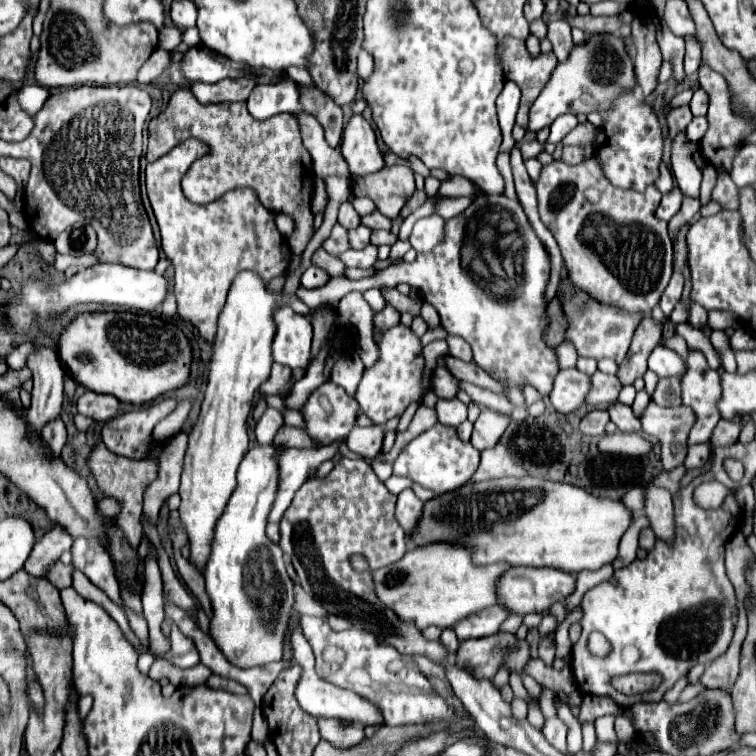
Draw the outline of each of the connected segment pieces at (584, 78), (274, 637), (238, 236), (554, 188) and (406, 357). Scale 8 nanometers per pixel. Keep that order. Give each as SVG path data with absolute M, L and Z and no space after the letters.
M612 34L592 36L584 46L574 46L570 58L556 66L550 82L544 86L540 96L530 108L528 130L538 132L550 126L560 114L588 114L604 112L612 100L624 90L634 86L634 66L624 50L624 40Z
M274 444L268 446L254 446L246 452L240 468L238 468L238 486L224 508L212 540L212 552L204 568L206 578L206 592L212 600L214 618L210 624L210 636L214 638L220 652L226 660L238 668L254 668L282 658L282 640L288 628L290 612L292 612L292 580L286 576L286 568L282 562L282 550L266 536L266 522L272 510L276 492L278 492L278 464L276 464L278 450Z
M200 140L180 142L168 154L146 166L146 190L162 234L162 250L174 266L178 314L190 320L204 340L212 342L234 276L242 270L254 270L264 280L272 280L288 270L292 252L288 240L274 224L274 214L260 204L250 188L230 190L210 204L194 204L184 196L180 180L190 164L206 152L208 148Z
M596 156L576 166L554 160L542 166L534 186L540 218L554 234L572 282L604 304L650 314L672 276L668 226L654 214L662 198L658 188L650 186L646 192L614 188L604 180Z
M402 324L386 330L378 347L380 360L376 366L364 370L364 376L358 384L354 398L360 404L362 412L374 424L386 424L390 418L402 416L402 412L408 408L410 402L420 400L422 396L420 376L424 368L424 358L422 358L420 340L412 334L410 328L404 328Z

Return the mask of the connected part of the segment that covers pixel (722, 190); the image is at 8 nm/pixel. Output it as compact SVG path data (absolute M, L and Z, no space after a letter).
M718 174L718 182L712 190L712 200L722 206L722 210L738 208L738 188L728 174Z

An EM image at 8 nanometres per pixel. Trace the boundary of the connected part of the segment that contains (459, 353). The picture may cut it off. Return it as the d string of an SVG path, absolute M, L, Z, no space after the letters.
M448 336L446 342L448 342L448 346L450 346L450 354L452 354L454 358L466 360L466 346L468 346L466 340L462 340L460 336Z

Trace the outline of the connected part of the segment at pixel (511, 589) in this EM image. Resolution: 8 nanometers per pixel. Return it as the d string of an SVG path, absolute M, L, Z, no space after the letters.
M512 568L498 582L498 602L516 614L546 612L554 602L566 602L566 598L576 590L576 574L556 570L556 568Z

